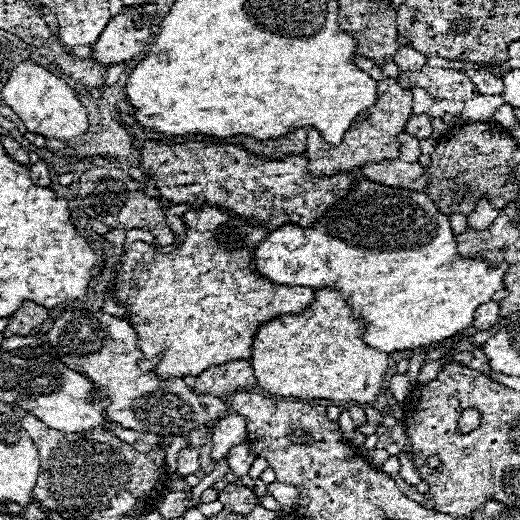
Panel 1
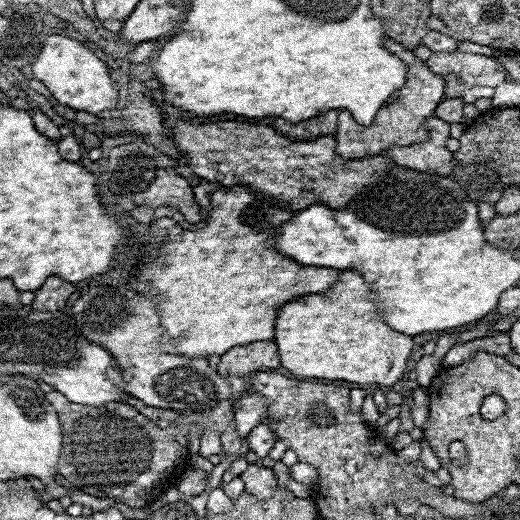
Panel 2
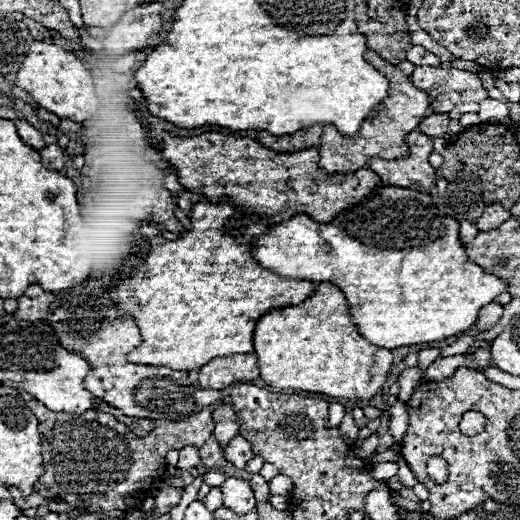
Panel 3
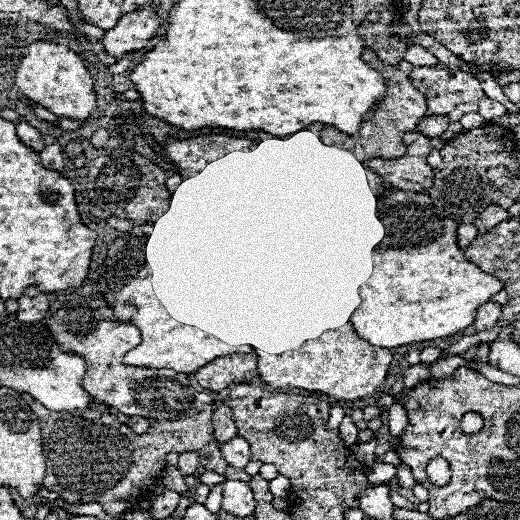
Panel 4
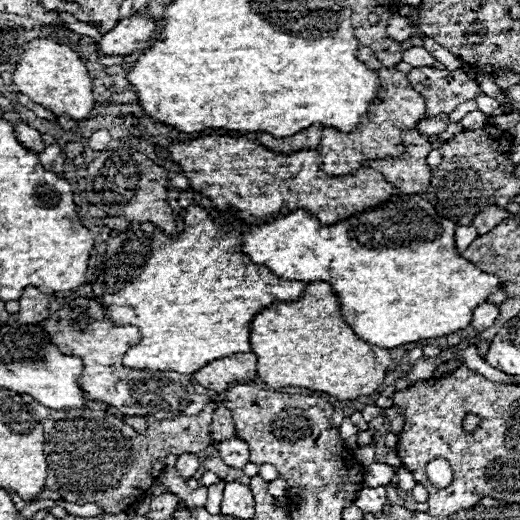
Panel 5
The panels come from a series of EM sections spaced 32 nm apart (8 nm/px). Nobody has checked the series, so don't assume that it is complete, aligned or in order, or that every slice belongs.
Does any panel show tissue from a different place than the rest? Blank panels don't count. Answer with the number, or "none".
none

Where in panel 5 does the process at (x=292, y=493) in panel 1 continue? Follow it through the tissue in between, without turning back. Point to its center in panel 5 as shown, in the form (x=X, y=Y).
(x=279, y=488)

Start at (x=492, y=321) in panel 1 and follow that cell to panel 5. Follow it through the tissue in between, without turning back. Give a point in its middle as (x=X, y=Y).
(x=485, y=316)

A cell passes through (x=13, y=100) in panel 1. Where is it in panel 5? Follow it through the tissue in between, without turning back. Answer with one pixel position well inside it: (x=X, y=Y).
(x=50, y=74)

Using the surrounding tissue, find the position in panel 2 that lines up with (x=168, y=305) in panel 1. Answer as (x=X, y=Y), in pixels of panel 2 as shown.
(x=194, y=283)

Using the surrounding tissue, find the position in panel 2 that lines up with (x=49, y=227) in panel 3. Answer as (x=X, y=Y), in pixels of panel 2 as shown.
(x=66, y=219)

